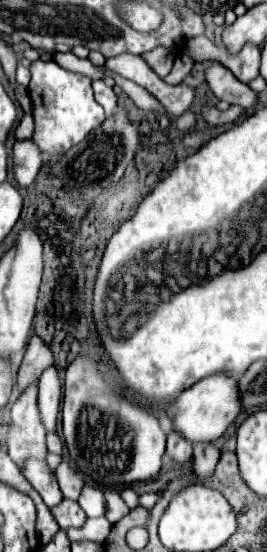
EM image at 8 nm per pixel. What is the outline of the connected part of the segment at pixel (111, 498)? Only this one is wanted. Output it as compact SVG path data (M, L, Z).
M106 490L104 492L104 496L106 496L106 518L112 522L112 524L116 524L120 518L124 518L128 512L130 512L130 508L124 504L124 500L120 498L120 494L118 494L118 490Z

